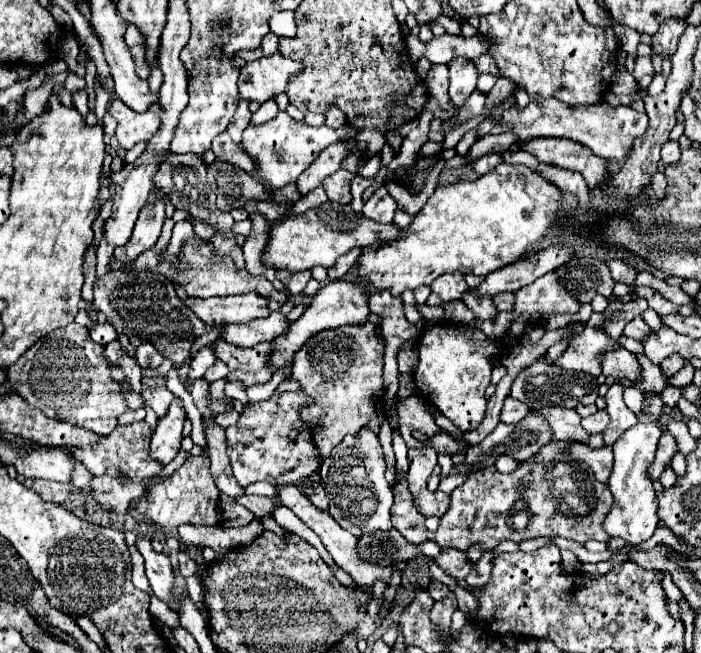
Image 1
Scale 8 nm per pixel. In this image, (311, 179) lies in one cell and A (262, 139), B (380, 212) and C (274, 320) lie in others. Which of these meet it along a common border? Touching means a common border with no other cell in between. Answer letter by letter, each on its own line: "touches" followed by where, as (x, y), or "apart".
A: touches (314, 159)
B: apart
C: apart

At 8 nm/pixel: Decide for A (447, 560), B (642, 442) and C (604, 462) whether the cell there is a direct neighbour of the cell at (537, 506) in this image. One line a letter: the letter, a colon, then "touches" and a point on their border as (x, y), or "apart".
A: touches (454, 549)
B: touches (607, 511)
C: touches (584, 464)

